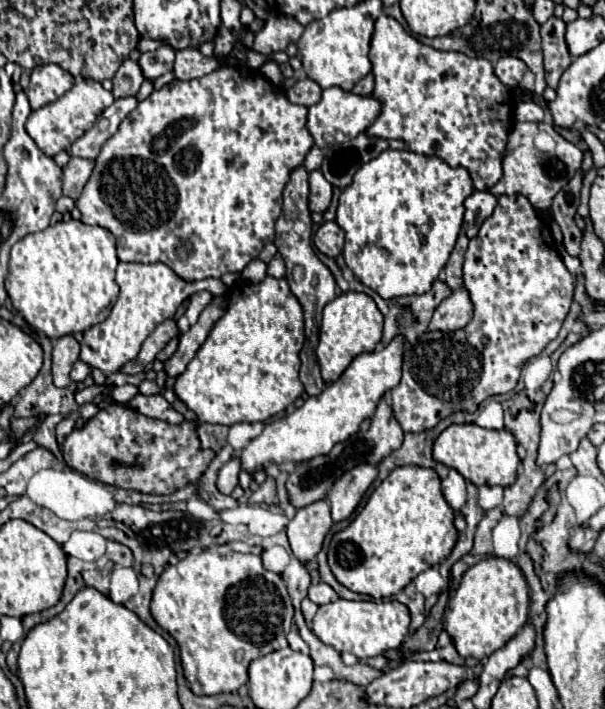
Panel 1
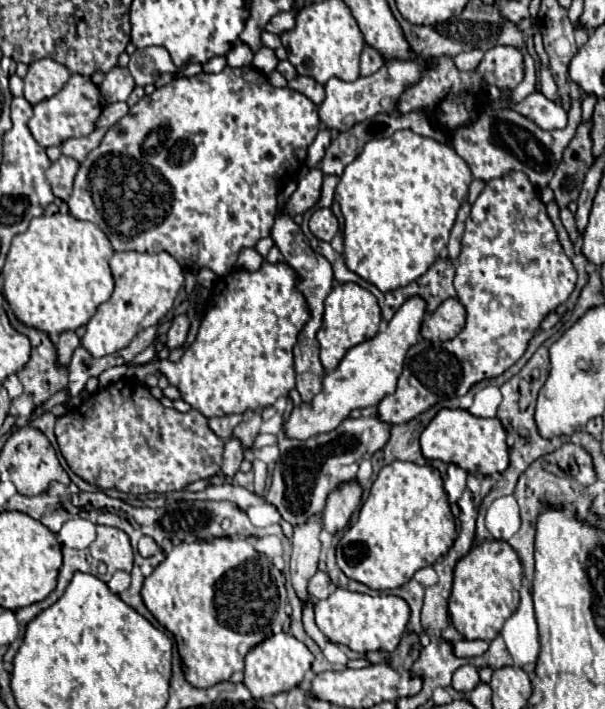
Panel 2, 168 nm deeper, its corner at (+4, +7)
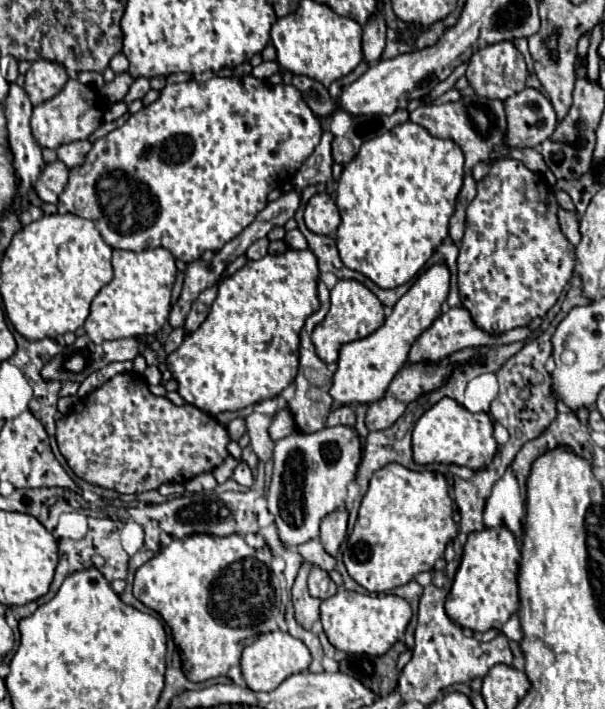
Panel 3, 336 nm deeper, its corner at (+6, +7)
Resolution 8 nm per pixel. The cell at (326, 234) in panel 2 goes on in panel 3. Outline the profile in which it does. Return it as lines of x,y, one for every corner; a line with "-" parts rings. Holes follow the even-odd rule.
317,193
305,205
305,225
313,233
333,235
337,231
339,223
341,223
341,215
339,215
339,209
337,209
335,201
331,199
331,195

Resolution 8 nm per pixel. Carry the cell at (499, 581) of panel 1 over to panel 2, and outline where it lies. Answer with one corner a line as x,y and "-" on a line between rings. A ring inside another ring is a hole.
483,541
473,547
455,567
453,589
449,597
449,617
453,627
467,639
493,641
503,623
519,607
519,589
523,579
523,567
517,553
505,541

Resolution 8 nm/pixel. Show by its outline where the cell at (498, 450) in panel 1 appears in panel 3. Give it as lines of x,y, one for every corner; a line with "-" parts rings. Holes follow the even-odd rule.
443,397
427,409
413,427
413,461
419,465
445,463
463,465
469,469
483,469
493,461
497,441
493,439
493,421
487,413
471,413
457,401

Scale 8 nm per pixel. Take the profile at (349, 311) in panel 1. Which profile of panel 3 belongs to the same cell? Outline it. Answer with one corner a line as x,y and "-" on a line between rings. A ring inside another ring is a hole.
341,279
331,289
331,309
329,309
327,317
313,329
311,341
315,345
317,355
325,363
335,363
339,359
341,345
371,335
373,331
377,331
383,325
383,321
385,321
383,303
363,283
359,283
355,279

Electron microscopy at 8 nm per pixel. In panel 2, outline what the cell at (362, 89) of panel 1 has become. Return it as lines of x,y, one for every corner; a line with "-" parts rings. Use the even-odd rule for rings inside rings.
365,45
363,53
361,53
361,77
373,75
379,67
383,67
383,63
385,63
385,61
381,59
381,55
379,55
373,47

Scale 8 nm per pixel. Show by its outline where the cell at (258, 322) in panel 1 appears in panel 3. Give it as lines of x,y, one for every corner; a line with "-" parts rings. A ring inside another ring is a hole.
287,249
281,255
265,255
259,261
249,259
243,269
223,279
207,319
199,325
197,331
189,333
183,345
167,359
173,379
179,383
179,395
189,405
199,407
213,417
223,411
239,411
263,399
277,397
297,375
299,333
307,317
319,309
317,283
319,265
311,249

